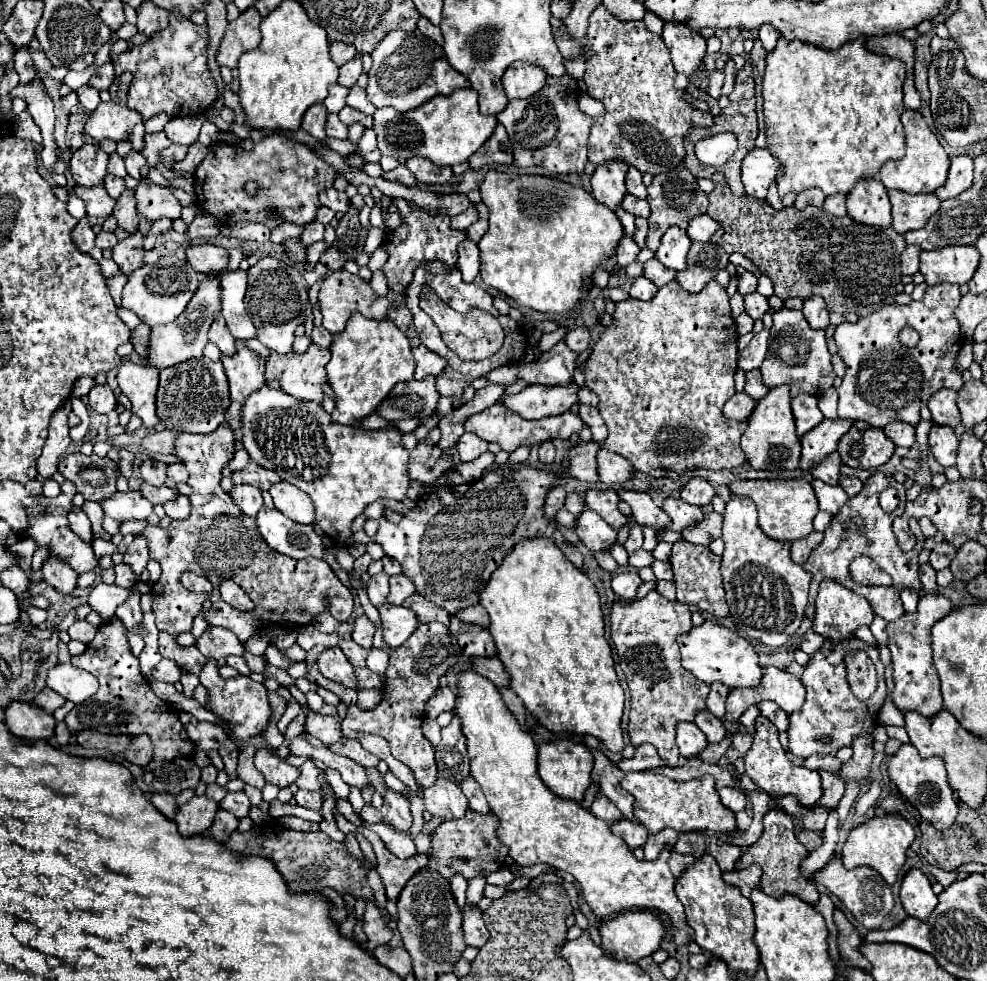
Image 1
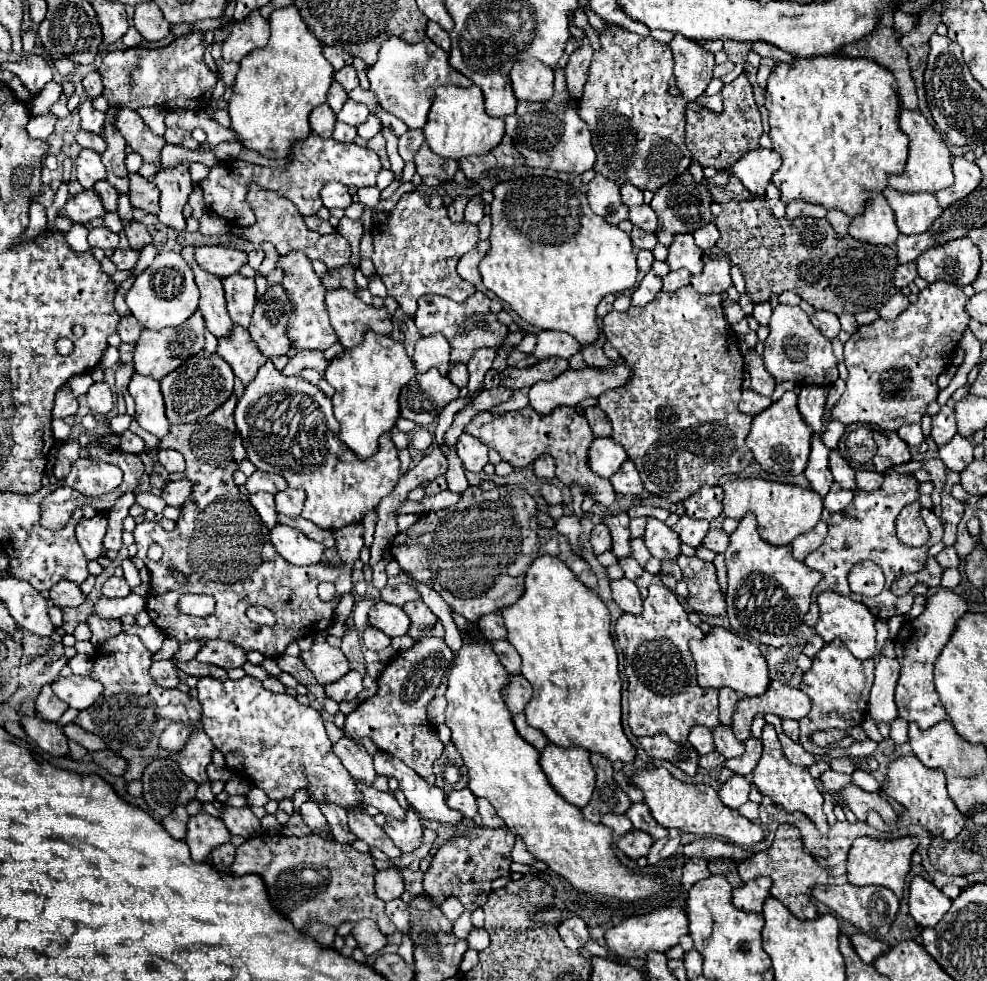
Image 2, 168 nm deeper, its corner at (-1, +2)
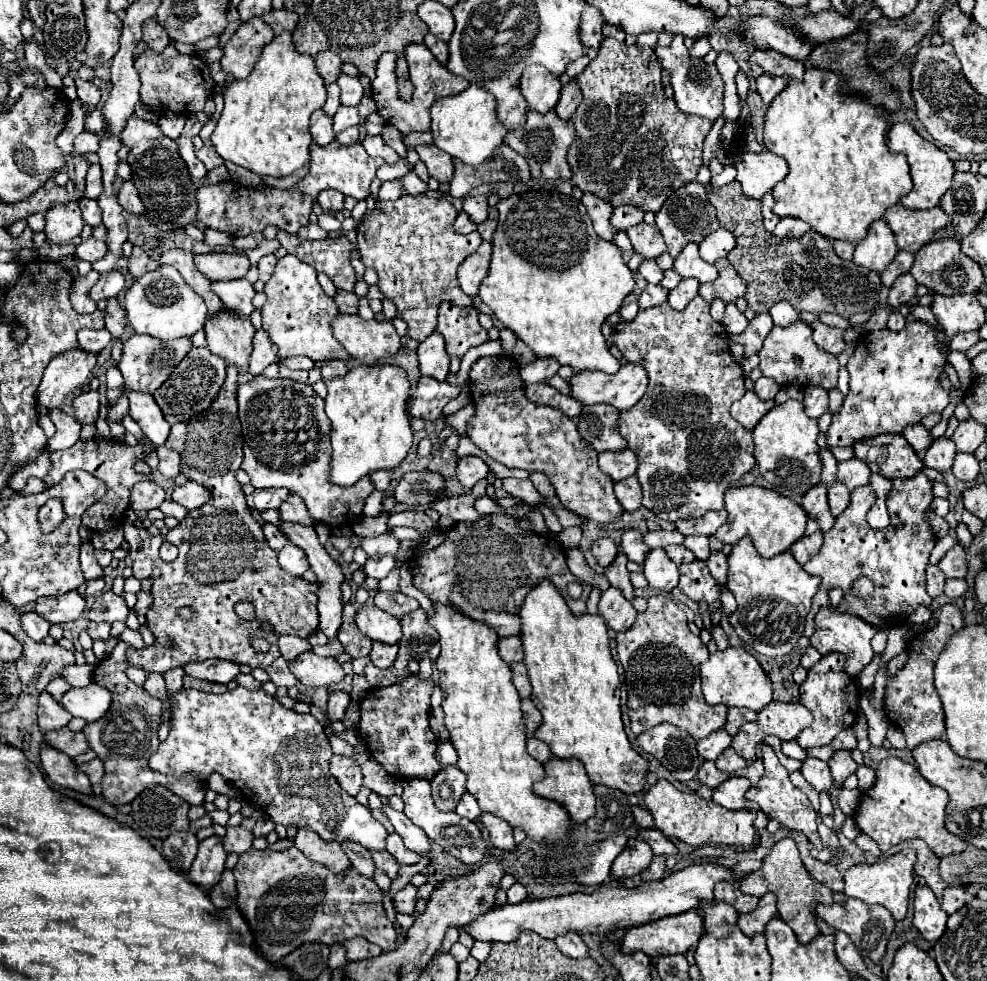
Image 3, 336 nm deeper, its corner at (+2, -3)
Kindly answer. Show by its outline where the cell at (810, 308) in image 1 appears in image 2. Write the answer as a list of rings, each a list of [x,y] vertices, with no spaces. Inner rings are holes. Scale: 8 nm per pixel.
[[[817,309],[813,315],[811,315],[811,323],[827,337],[827,339],[835,339],[841,325],[839,325],[839,319],[831,313],[831,311],[823,311],[823,309]]]

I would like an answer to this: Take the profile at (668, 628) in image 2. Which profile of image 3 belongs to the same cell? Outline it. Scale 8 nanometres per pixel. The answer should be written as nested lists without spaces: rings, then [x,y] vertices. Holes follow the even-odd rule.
[[[652,596],[648,610],[636,616],[634,626],[616,636],[616,648],[626,674],[628,716],[636,736],[662,722],[686,730],[694,740],[702,740],[710,732],[724,728],[726,706],[706,704],[700,690],[700,664],[708,660],[710,652],[704,648],[700,636],[690,632],[686,612],[680,604],[666,596]]]

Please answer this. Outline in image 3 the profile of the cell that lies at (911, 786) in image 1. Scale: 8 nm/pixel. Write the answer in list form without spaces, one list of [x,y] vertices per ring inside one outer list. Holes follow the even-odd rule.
[[[884,758],[876,768],[874,786],[860,796],[860,804],[854,812],[854,822],[860,832],[870,836],[878,844],[882,852],[904,840],[922,838],[938,858],[944,858],[950,854],[958,854],[966,848],[964,840],[958,840],[958,836],[950,836],[950,832],[946,832],[946,806],[946,792],[922,780],[918,768],[900,758]]]

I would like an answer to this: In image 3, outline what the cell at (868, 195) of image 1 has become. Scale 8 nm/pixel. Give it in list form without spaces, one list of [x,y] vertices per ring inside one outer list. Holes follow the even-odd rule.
[[[876,220],[870,226],[870,232],[866,240],[860,240],[856,244],[854,252],[854,264],[864,266],[872,272],[882,272],[896,256],[896,240],[884,220]]]

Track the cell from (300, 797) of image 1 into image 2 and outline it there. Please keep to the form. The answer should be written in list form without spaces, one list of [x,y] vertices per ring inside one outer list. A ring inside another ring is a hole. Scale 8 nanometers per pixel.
[[[307,801],[301,805],[301,813],[303,813],[303,819],[309,827],[315,827],[315,831],[321,831],[319,827],[325,827],[325,817],[319,809],[319,805],[315,801]]]

